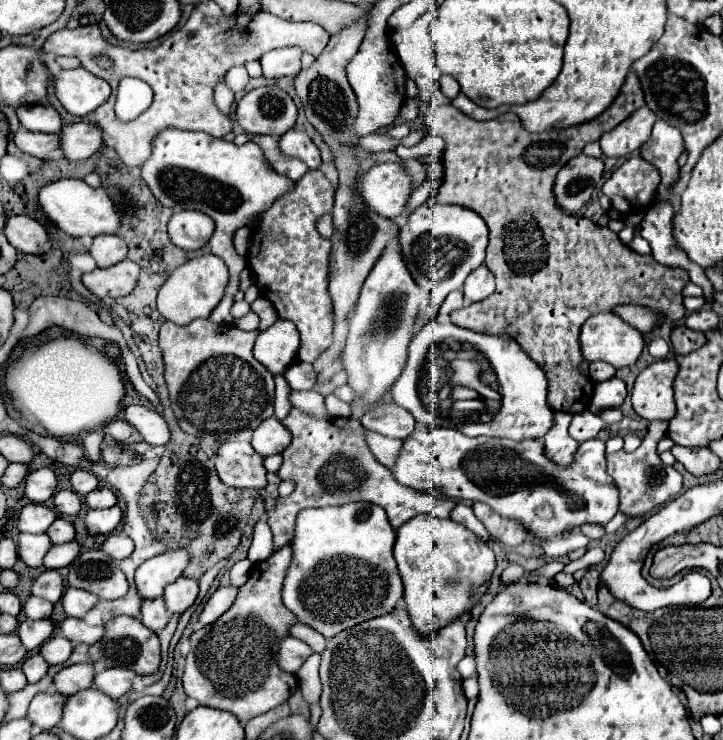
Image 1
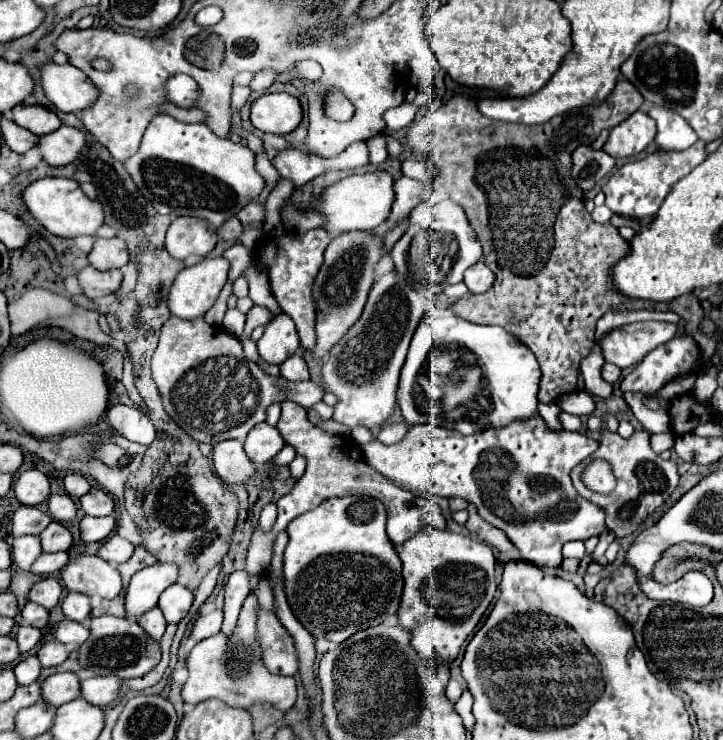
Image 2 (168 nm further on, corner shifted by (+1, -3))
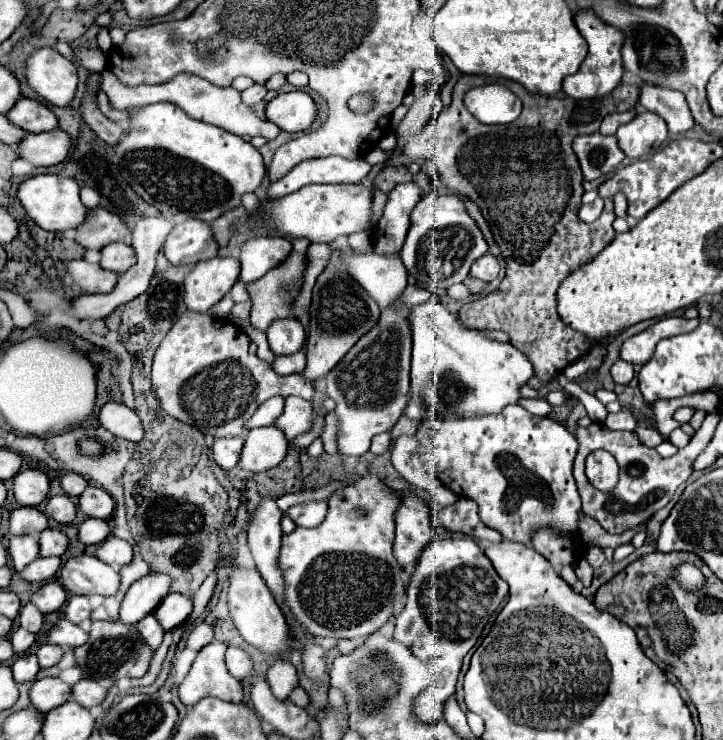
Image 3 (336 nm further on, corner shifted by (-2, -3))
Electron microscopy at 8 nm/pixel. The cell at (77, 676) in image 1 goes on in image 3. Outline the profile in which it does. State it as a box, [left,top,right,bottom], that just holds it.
[30,677,72,713]

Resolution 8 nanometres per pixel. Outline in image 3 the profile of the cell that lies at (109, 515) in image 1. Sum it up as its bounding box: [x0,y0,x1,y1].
[78,519,110,545]

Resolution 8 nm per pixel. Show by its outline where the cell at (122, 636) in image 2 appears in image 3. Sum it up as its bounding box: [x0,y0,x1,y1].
[74,621,152,681]

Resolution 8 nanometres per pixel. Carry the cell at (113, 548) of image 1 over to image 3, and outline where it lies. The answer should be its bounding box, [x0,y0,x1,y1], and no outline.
[96,537,132,567]

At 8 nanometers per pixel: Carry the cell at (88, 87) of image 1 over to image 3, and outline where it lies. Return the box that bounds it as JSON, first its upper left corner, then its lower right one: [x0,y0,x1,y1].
[26,49,78,107]

